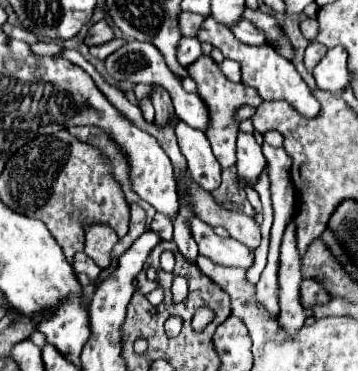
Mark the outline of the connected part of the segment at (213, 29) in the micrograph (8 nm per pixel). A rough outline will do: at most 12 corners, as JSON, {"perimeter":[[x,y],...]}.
{"perimeter":[[205,20],[197,36],[241,62],[243,84],[285,100],[305,118],[319,102],[271,44],[247,46]]}

